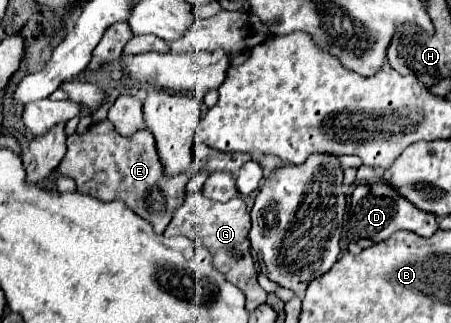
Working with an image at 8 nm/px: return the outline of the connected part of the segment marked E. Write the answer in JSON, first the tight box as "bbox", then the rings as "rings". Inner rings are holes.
{"bbox":[58,120,192,234],"rings":[[[102,120],[90,126],[86,134],[68,136],[68,152],[58,166],[58,174],[70,176],[76,182],[76,190],[82,194],[92,194],[98,200],[122,200],[126,206],[148,220],[156,234],[162,234],[168,226],[172,212],[186,198],[186,184],[192,174],[166,176],[154,136],[148,128],[138,130],[132,136],[120,136],[110,120]]]}

